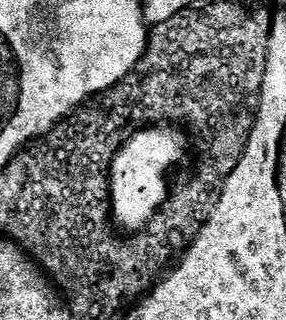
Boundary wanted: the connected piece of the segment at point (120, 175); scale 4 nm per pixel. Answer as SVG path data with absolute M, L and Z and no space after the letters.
M156 125L151 133L139 135L122 152L114 170L114 195L118 195L118 219L126 223L123 232L146 231L171 194L172 183L166 176L166 168L172 163L179 168L186 158L187 136L181 130L166 125Z

